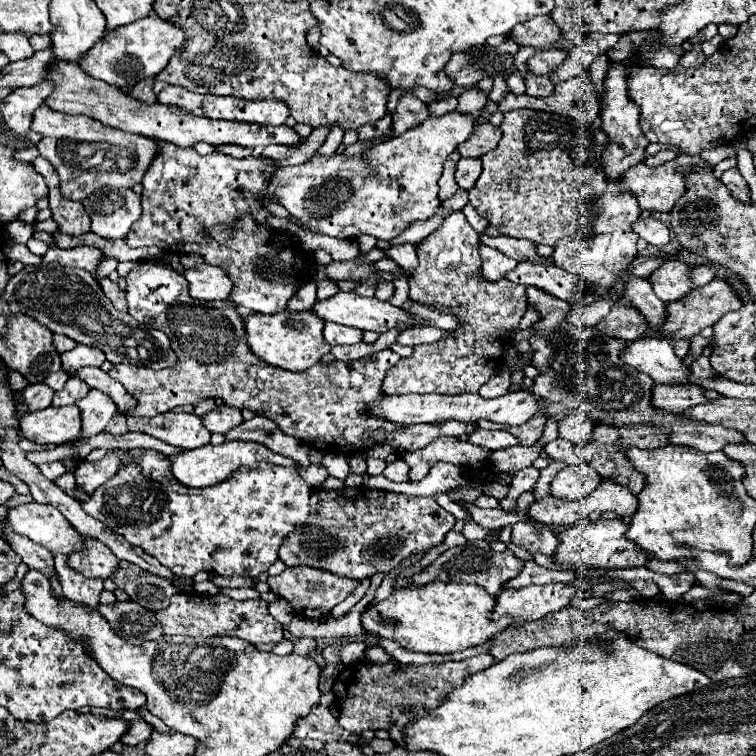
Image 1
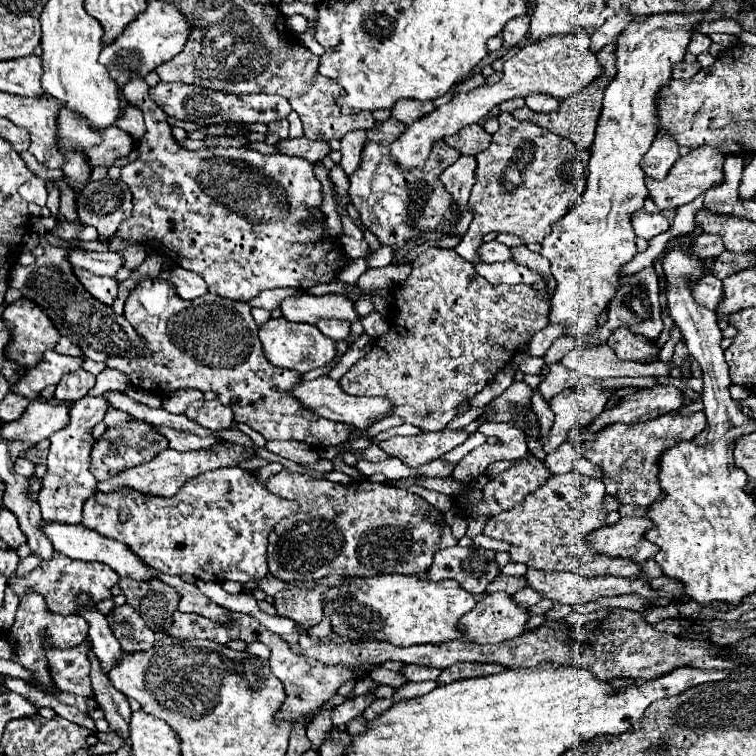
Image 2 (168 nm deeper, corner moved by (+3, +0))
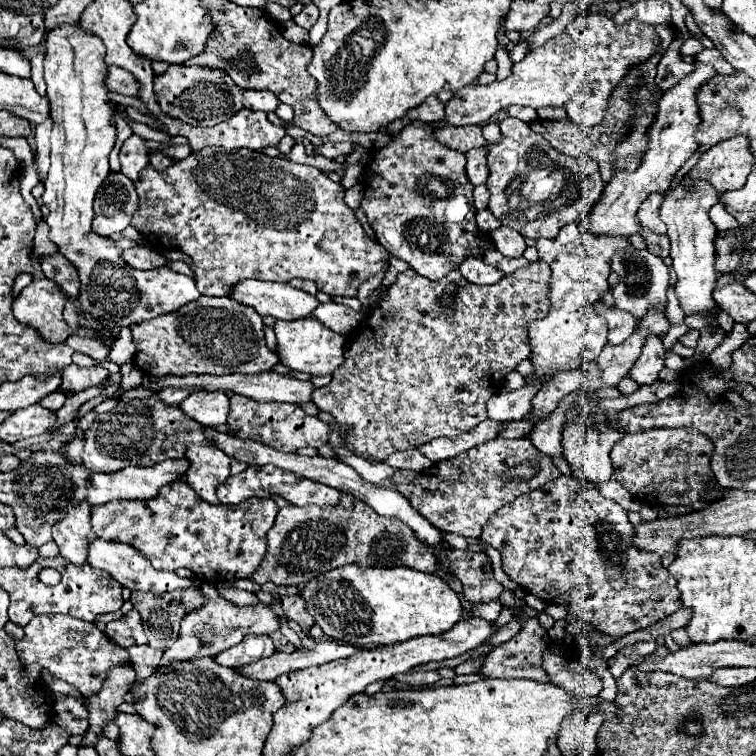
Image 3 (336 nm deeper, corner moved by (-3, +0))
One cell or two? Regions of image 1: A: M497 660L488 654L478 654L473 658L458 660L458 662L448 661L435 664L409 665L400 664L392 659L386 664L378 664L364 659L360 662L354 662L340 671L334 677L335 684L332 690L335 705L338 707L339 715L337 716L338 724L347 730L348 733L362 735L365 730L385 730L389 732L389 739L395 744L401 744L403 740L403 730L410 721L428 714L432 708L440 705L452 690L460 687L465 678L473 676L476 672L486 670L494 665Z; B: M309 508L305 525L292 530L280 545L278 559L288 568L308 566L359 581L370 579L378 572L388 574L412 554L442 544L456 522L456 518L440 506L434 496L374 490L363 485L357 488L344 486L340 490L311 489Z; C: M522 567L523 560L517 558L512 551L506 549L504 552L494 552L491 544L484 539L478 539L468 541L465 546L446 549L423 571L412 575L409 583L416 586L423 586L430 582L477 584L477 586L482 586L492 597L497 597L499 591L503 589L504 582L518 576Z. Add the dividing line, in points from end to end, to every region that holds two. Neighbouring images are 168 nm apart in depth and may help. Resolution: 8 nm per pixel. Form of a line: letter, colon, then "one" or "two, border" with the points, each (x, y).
A: one
B: one
C: one

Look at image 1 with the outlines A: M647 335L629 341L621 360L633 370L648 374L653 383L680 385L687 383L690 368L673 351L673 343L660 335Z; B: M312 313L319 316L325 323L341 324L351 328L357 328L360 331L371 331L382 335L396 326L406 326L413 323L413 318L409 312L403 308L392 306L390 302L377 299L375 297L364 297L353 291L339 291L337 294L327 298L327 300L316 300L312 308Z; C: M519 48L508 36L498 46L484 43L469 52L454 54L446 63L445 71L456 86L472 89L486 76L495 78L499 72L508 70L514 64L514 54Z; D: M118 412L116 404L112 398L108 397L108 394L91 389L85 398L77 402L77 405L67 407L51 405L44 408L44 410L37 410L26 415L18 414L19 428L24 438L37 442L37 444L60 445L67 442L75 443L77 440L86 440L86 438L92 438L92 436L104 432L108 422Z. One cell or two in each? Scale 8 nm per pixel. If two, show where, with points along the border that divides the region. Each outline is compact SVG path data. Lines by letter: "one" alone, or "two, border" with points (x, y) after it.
A: one
B: one
C: one
D: two, border (77, 405), (81, 423), (79, 433), (73, 441)

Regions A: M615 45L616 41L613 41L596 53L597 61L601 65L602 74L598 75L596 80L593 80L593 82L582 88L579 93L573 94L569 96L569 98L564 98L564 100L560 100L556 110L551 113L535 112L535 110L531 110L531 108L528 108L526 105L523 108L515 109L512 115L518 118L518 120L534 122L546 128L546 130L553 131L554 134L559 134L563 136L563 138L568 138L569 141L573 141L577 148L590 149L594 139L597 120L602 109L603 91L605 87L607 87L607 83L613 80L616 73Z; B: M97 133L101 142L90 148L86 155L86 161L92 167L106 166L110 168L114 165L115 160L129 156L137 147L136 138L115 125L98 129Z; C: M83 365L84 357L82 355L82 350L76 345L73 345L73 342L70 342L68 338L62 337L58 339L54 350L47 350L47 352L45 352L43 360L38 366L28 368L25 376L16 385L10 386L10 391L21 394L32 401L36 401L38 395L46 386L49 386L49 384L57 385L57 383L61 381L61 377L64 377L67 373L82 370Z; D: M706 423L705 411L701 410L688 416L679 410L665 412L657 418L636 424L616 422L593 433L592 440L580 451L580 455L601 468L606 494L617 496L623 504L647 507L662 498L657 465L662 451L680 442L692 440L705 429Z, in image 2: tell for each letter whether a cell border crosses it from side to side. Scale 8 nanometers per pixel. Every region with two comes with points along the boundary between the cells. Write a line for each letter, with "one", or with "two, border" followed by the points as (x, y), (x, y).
A: one
B: one
C: two, border (54, 350), (65, 354), (82, 355)
D: one

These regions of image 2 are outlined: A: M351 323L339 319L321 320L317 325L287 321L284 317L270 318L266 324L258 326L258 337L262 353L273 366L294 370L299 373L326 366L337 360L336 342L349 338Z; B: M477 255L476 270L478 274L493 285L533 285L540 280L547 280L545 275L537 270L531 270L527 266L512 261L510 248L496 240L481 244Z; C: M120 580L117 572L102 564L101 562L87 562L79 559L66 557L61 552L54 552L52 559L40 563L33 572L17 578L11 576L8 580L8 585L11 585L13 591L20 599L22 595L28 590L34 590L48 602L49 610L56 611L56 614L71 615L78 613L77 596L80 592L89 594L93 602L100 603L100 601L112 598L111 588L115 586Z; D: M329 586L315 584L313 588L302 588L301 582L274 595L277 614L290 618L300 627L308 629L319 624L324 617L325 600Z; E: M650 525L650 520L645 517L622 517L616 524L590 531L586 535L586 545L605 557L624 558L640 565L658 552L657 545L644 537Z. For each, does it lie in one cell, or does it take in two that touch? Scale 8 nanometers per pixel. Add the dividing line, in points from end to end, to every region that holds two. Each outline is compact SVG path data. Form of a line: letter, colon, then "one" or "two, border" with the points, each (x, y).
A: two, border (317, 325), (316, 327), (319, 330), (335, 342)
B: two, border (511, 260), (487, 264), (478, 263)
C: one
D: one
E: one

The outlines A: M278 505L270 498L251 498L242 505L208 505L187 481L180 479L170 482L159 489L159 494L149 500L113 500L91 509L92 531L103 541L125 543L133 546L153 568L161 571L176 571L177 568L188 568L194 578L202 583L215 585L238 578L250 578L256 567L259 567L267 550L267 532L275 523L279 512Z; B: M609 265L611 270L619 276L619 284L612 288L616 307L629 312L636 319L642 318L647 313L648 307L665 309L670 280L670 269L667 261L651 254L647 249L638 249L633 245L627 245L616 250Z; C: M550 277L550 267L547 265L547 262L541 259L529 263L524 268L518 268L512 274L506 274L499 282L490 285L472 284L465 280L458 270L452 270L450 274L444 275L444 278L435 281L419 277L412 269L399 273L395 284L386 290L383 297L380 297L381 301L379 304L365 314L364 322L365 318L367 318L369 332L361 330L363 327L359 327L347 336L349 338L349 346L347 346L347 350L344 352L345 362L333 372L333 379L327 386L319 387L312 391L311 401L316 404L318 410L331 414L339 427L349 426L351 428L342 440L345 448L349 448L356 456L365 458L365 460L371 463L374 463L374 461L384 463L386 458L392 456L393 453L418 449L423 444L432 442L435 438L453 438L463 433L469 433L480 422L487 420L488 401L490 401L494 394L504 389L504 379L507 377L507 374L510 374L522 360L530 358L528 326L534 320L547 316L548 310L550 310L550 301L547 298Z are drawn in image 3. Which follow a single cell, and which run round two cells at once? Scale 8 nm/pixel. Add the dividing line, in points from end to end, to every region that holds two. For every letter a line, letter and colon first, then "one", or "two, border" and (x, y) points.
A: one
B: one
C: one

